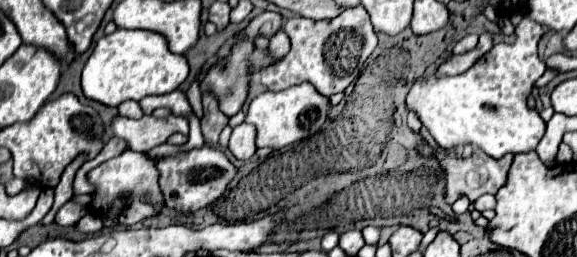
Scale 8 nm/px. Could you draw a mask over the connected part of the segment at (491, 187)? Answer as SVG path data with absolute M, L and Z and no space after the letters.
M424 138L418 142L418 154L420 156L432 156L438 160L440 168L444 170L444 180L446 180L446 186L444 186L444 200L448 204L454 204L460 196L466 196L470 200L470 210L474 206L474 202L482 196L482 194L496 194L500 190L500 186L504 186L504 182L508 180L508 170L510 170L510 164L512 164L512 154L500 158L500 160L494 160L494 158L488 158L488 154L484 154L482 150L474 150L472 156L468 158L462 158L458 156L456 148L450 148L450 150L442 150L442 148L436 148L436 146L430 146Z

